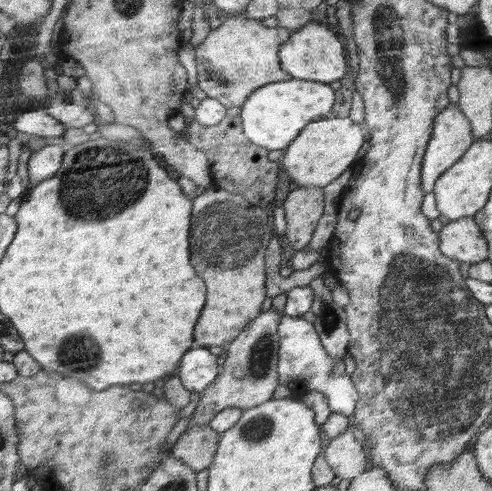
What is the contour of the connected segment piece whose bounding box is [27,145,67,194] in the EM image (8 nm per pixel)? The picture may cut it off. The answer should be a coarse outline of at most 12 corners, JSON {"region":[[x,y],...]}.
{"region":[[50,145],[32,154],[27,194],[61,171],[66,150]]}

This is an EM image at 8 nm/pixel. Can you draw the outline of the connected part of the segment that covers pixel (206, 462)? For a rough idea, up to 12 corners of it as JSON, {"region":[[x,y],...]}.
{"region":[[210,425],[183,433],[172,456],[198,472],[214,462],[223,433]]}

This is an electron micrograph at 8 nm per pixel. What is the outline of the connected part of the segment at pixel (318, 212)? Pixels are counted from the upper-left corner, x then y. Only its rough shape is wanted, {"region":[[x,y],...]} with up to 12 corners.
{"region":[[300,187],[282,198],[286,238],[309,246],[324,212],[323,187]]}

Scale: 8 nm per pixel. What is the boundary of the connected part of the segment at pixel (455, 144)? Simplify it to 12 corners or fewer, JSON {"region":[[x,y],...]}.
{"region":[[457,103],[438,116],[426,152],[426,193],[474,142]]}

